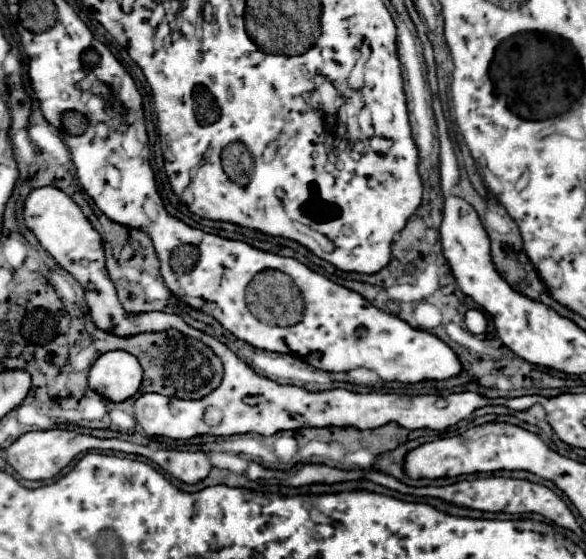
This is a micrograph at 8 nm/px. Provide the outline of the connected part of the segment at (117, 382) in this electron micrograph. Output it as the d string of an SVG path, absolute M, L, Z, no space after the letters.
M111 350L97 358L89 370L91 390L113 402L123 402L133 396L143 380L139 360L125 350Z

